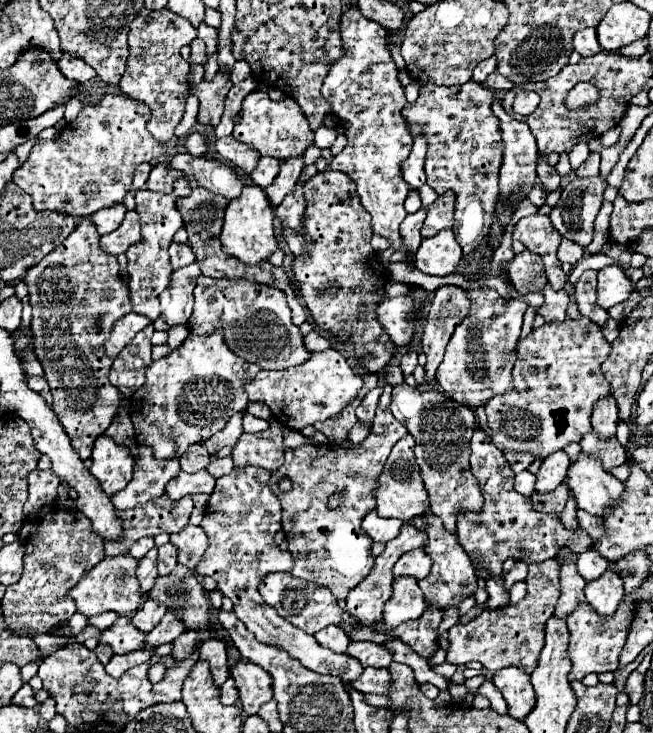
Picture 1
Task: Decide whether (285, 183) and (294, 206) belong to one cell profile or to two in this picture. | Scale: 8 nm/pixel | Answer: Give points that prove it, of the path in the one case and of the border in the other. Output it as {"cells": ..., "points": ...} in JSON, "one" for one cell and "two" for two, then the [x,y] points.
{"cells":"two","points":[[274,207],[279,206],[288,195],[291,195],[291,192],[294,192],[295,186],[299,182]]}

